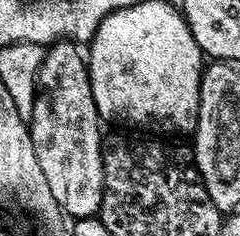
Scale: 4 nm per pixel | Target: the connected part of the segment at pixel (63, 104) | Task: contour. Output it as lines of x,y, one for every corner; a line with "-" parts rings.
54,42
37,73
37,95
29,118
32,143
38,156
39,167
50,184
51,195
59,203
62,212
70,218
92,217
100,212
105,192
105,170
102,167
105,139
101,137
103,122
98,115
97,104
91,93
88,62
82,48
76,42

